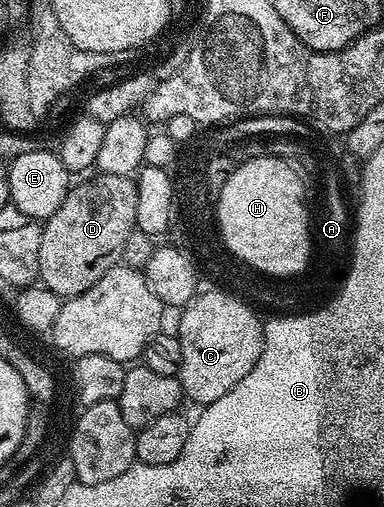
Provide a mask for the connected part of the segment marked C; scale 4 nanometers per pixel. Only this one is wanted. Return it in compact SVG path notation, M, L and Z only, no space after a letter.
M222 289L218 294L209 295L202 290L179 311L181 320L175 334L179 349L183 349L179 376L181 390L184 398L196 405L219 401L223 393L231 393L231 389L235 389L235 385L255 369L255 361L259 361L259 353L263 353L263 342L259 339L263 324L259 321L258 312L233 293Z

